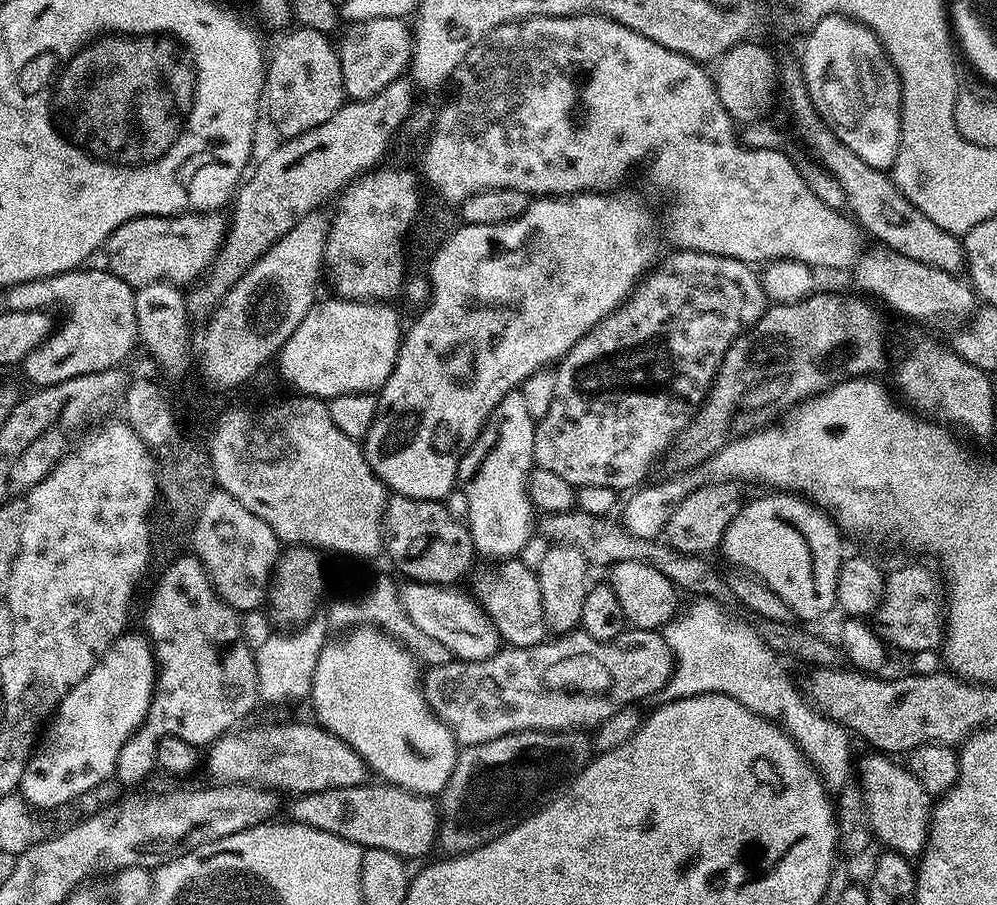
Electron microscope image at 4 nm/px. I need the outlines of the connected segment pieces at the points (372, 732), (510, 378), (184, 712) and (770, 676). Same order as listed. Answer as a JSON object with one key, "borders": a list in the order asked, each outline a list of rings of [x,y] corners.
{"borders":[[[[357,626],[345,636],[345,640],[325,643],[322,654],[318,654],[310,697],[315,723],[349,744],[383,783],[404,788],[415,796],[439,797],[456,765],[458,745],[424,697],[421,661],[411,648],[379,626]]],[[[616,190],[611,194],[607,191],[577,192],[575,196],[536,198],[529,203],[522,215],[514,217],[513,220],[501,224],[464,224],[457,227],[447,242],[438,249],[430,269],[432,300],[428,303],[428,308],[415,317],[416,325],[409,332],[407,329],[403,333],[396,365],[390,378],[386,378],[384,387],[379,389],[376,396],[376,417],[362,441],[366,462],[372,467],[378,479],[393,493],[409,496],[415,500],[444,502],[457,487],[460,459],[469,446],[479,438],[498,402],[502,402],[506,394],[517,391],[524,380],[530,378],[530,374],[563,360],[565,354],[595,324],[602,322],[614,309],[619,308],[632,295],[637,284],[648,275],[650,269],[657,263],[656,251],[660,248],[655,236],[656,220],[652,217],[647,202],[638,193],[620,191],[624,190]]],[[[185,554],[161,574],[144,608],[144,628],[156,654],[156,693],[152,695],[152,705],[146,718],[126,746],[122,746],[122,754],[118,754],[114,776],[124,784],[140,784],[151,774],[152,768],[154,772],[158,742],[162,738],[173,736],[189,742],[201,740],[204,746],[211,745],[213,740],[219,740],[224,733],[233,731],[239,725],[236,724],[239,720],[246,719],[255,710],[256,700],[260,696],[256,657],[247,644],[241,613],[217,594],[208,571],[195,556]]],[[[707,598],[697,599],[694,603],[697,604],[690,605],[685,612],[683,609],[662,629],[662,635],[670,646],[674,661],[672,676],[664,687],[663,695],[668,700],[685,700],[691,696],[713,694],[734,698],[738,702],[742,702],[742,706],[746,706],[746,710],[780,725],[785,734],[796,743],[796,747],[800,749],[804,759],[820,775],[820,781],[824,783],[824,787],[828,789],[829,793],[838,794],[842,789],[849,787],[848,774],[851,770],[853,773],[854,760],[852,764],[852,744],[848,741],[850,739],[848,729],[831,720],[829,716],[817,712],[808,703],[798,684],[788,677],[788,672],[784,669],[783,664],[785,661],[756,633],[747,619],[735,620],[728,613],[729,609],[725,605],[715,604]]]]}

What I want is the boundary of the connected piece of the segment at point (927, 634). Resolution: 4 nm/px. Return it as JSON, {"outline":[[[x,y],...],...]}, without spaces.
{"outline":[[[908,564],[885,575],[882,598],[870,617],[870,625],[889,649],[928,652],[931,648],[941,647],[945,626],[942,619],[942,580],[933,572],[920,564]]]}

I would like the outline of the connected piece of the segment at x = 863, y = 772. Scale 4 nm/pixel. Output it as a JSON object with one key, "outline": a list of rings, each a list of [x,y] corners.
{"outline":[[[871,754],[864,761],[859,761],[858,774],[860,770],[860,781],[858,787],[864,797],[864,809],[868,815],[868,825],[872,828],[873,837],[877,841],[884,843],[883,847],[890,852],[897,852],[899,856],[909,858],[919,857],[924,851],[924,845],[928,843],[928,822],[932,819],[933,801],[930,799],[926,790],[908,772],[903,763],[895,764],[895,759],[889,758],[884,754]]]}

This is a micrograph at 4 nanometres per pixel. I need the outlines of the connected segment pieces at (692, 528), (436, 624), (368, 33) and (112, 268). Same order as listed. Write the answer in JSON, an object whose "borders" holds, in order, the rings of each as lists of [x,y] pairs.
{"borders":[[[[730,480],[707,483],[701,488],[693,487],[688,491],[686,498],[682,498],[678,506],[674,506],[668,524],[663,530],[668,547],[685,552],[687,556],[707,557],[712,554],[708,552],[715,553],[722,542],[726,526],[734,522],[738,510],[742,507],[739,483]]],[[[408,582],[400,588],[400,605],[410,622],[422,634],[430,634],[458,660],[485,660],[500,651],[502,641],[494,622],[484,612],[484,607],[467,591],[456,592],[455,587],[439,584]]],[[[370,18],[347,25],[344,37],[338,40],[342,82],[344,91],[351,99],[374,98],[378,90],[390,86],[390,82],[401,79],[412,62],[414,32],[401,18]]],[[[183,212],[181,216],[136,216],[122,222],[110,233],[102,245],[102,256],[108,259],[107,271],[137,290],[152,283],[166,282],[177,286],[191,286],[203,277],[216,261],[220,245],[224,242],[226,220],[215,212]]]]}

